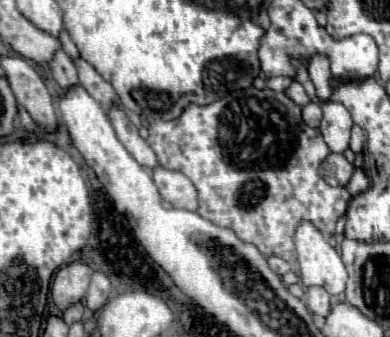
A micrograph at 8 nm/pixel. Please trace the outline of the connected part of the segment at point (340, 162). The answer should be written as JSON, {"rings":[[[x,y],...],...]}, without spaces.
{"rings":[[[329,154],[319,166],[319,174],[331,186],[347,186],[353,174],[353,164],[349,164],[343,154]]]}

